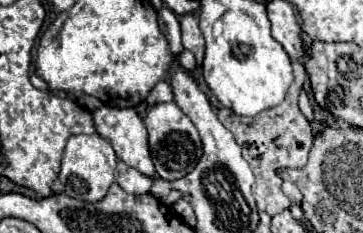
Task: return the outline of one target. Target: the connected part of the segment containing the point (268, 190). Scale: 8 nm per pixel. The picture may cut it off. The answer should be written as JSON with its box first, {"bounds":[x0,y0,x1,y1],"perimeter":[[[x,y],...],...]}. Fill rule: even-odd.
{"bounds":[213,62,313,216],"perimeter":[[[293,62],[293,74],[295,74],[295,80],[289,86],[285,100],[279,106],[269,108],[257,116],[251,116],[251,118],[237,116],[229,108],[215,108],[213,106],[221,124],[235,136],[235,142],[243,148],[243,158],[249,162],[249,166],[255,174],[253,194],[255,194],[257,208],[261,212],[267,212],[269,216],[275,216],[291,206],[289,198],[281,190],[283,180],[277,178],[277,168],[285,168],[285,166],[303,168],[307,164],[307,154],[309,154],[311,140],[313,140],[311,124],[297,106],[297,96],[299,96],[299,90],[303,88],[303,82],[305,82],[305,68],[301,62]]]}

